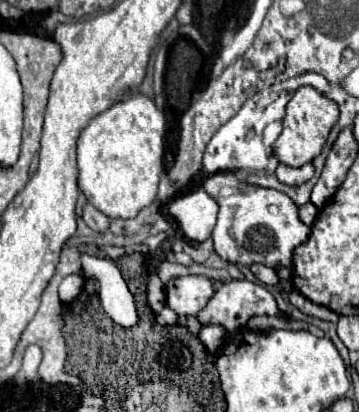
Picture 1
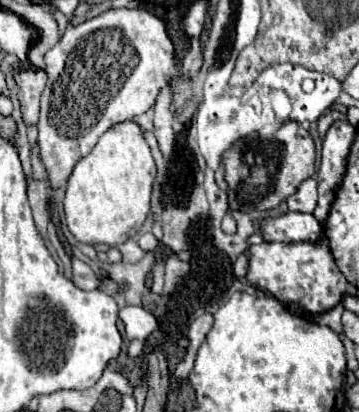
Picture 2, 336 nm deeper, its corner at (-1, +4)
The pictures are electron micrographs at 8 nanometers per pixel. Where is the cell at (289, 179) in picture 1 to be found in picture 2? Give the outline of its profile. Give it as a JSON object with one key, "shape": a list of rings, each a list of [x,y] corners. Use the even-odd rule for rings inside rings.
{"shape":[[[307,178],[305,182],[301,182],[297,192],[287,198],[289,210],[295,210],[295,212],[313,212],[315,204],[317,204],[317,182],[313,178]]]}

